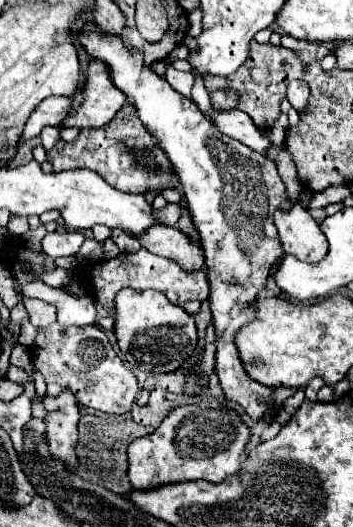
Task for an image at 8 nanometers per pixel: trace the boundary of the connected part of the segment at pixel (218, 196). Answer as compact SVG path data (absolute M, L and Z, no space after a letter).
M87 25L87 31L79 35L81 45L89 55L109 65L113 83L127 95L129 101L133 99L141 121L163 145L185 189L185 203L205 251L211 287L209 303L217 335L215 371L223 395L225 399L239 403L253 421L261 421L265 413L273 417L279 411L271 399L273 389L259 385L245 373L237 357L233 335L241 325L253 319L251 305L257 299L257 293L265 287L271 265L283 255L281 241L273 225L273 213L277 209L289 209L291 201L287 199L277 167L271 159L253 153L243 143L225 137L221 131L213 133L213 121L201 115L201 109L197 109L191 99L177 93L165 79L145 67L141 53L129 51L121 37L99 35L93 29L93 25Z

